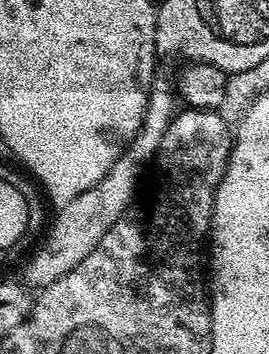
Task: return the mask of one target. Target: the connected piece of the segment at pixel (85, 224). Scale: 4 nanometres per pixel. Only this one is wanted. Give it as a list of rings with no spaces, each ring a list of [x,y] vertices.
[[[154,89],[152,91],[151,109],[148,111],[145,125],[141,127],[141,133],[126,146],[124,153],[117,158],[115,164],[107,172],[107,176],[103,176],[103,180],[99,180],[99,184],[87,188],[87,192],[75,196],[75,200],[71,200],[56,211],[57,219],[54,220],[53,227],[49,226],[47,230],[49,235],[42,240],[41,247],[37,246],[28,255],[30,258],[29,263],[25,266],[26,279],[24,278],[24,281],[30,287],[50,286],[52,282],[59,280],[59,276],[71,272],[80,262],[87,260],[87,256],[91,256],[91,252],[95,252],[99,240],[130,209],[134,203],[135,195],[138,193],[137,177],[141,174],[141,165],[151,161],[153,154],[155,158],[155,155],[160,151],[163,136],[173,119],[175,94],[172,89],[170,90]]]

